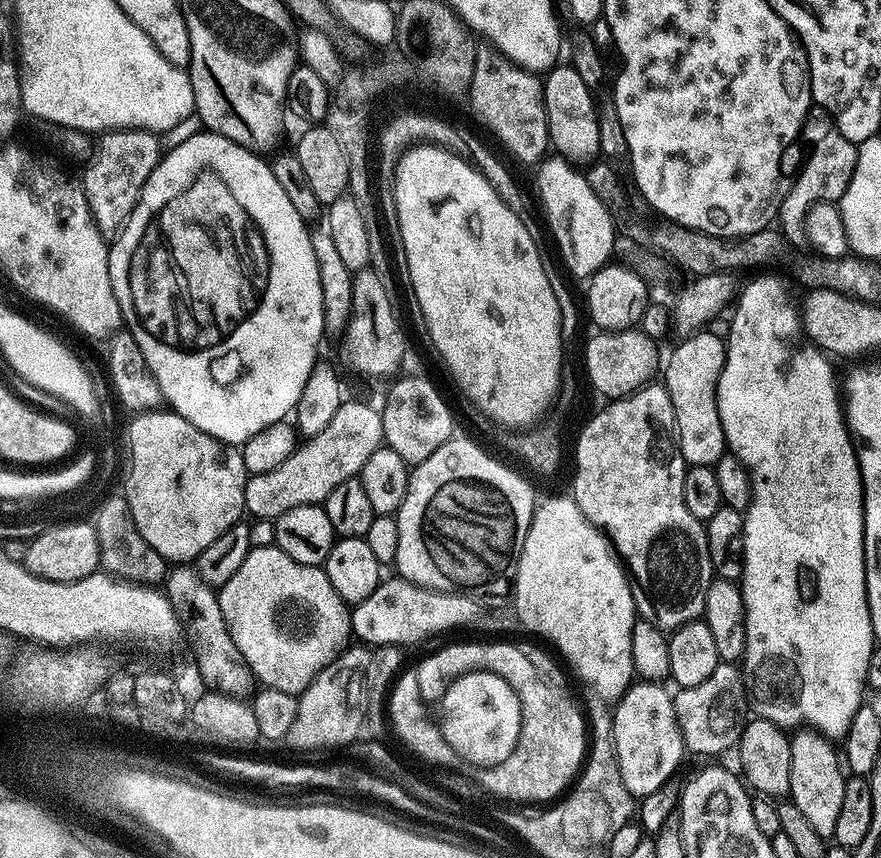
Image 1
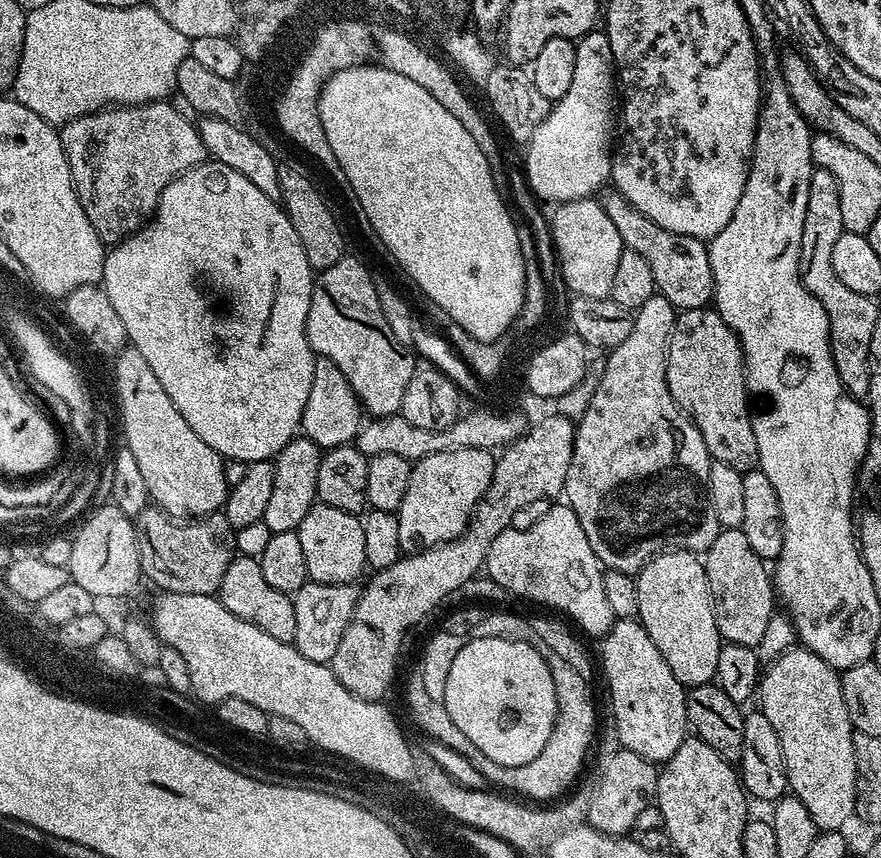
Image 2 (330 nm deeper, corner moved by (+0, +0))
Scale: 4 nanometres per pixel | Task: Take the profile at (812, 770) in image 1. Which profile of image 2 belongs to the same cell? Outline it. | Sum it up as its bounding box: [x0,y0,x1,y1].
[758,646,856,832]

